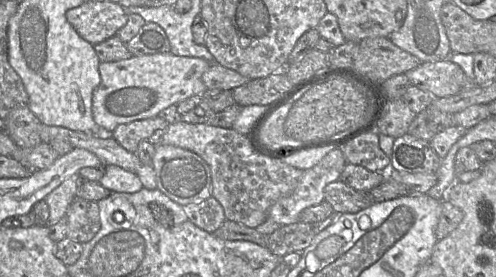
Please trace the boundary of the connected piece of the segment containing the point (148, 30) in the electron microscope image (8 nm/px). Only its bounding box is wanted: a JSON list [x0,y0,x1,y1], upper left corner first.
[127,23,171,56]

